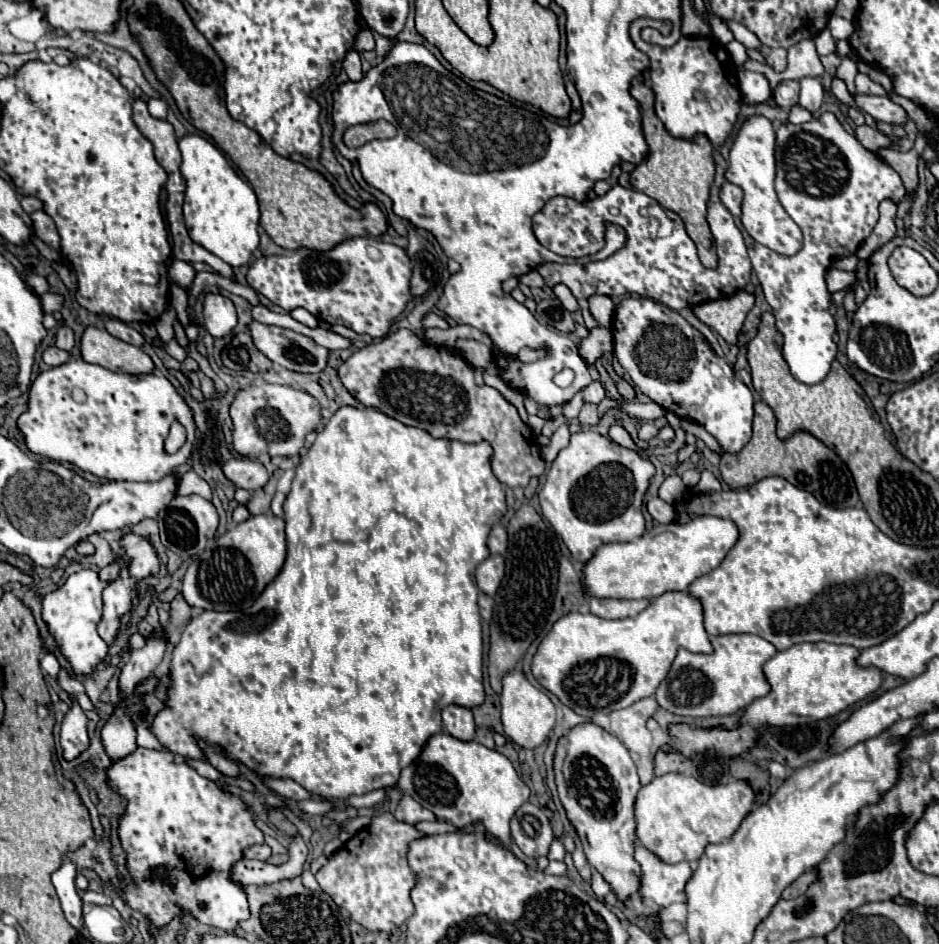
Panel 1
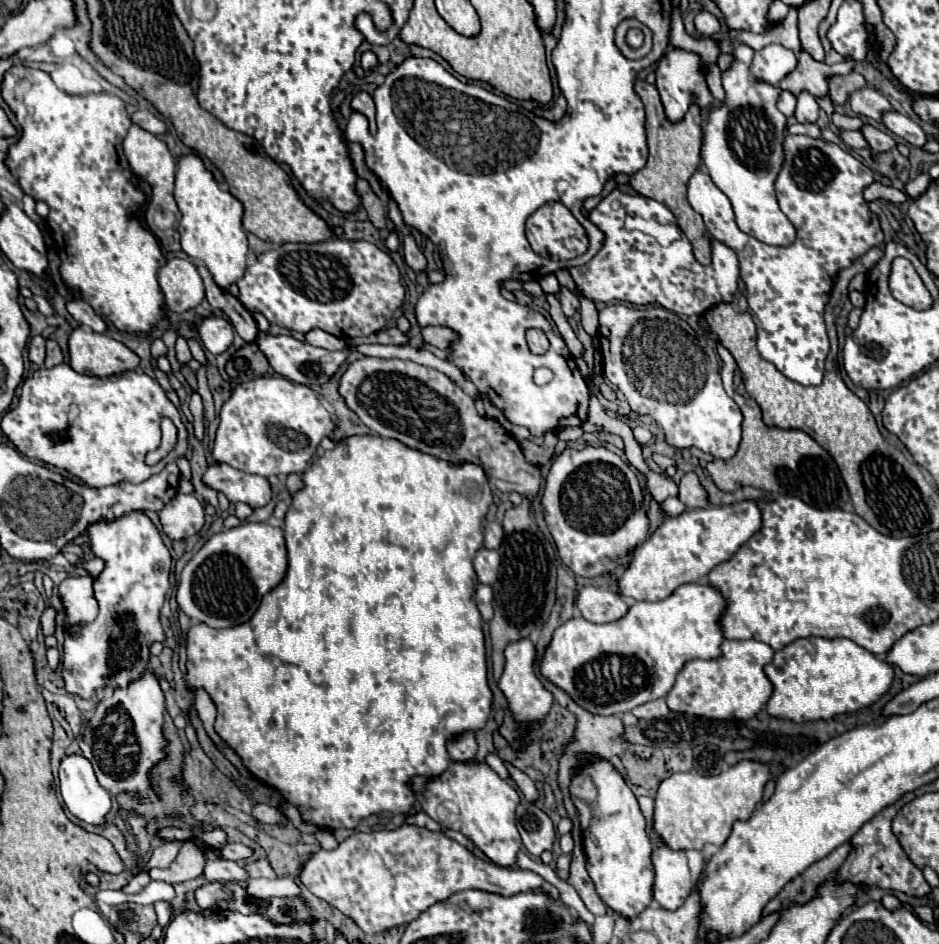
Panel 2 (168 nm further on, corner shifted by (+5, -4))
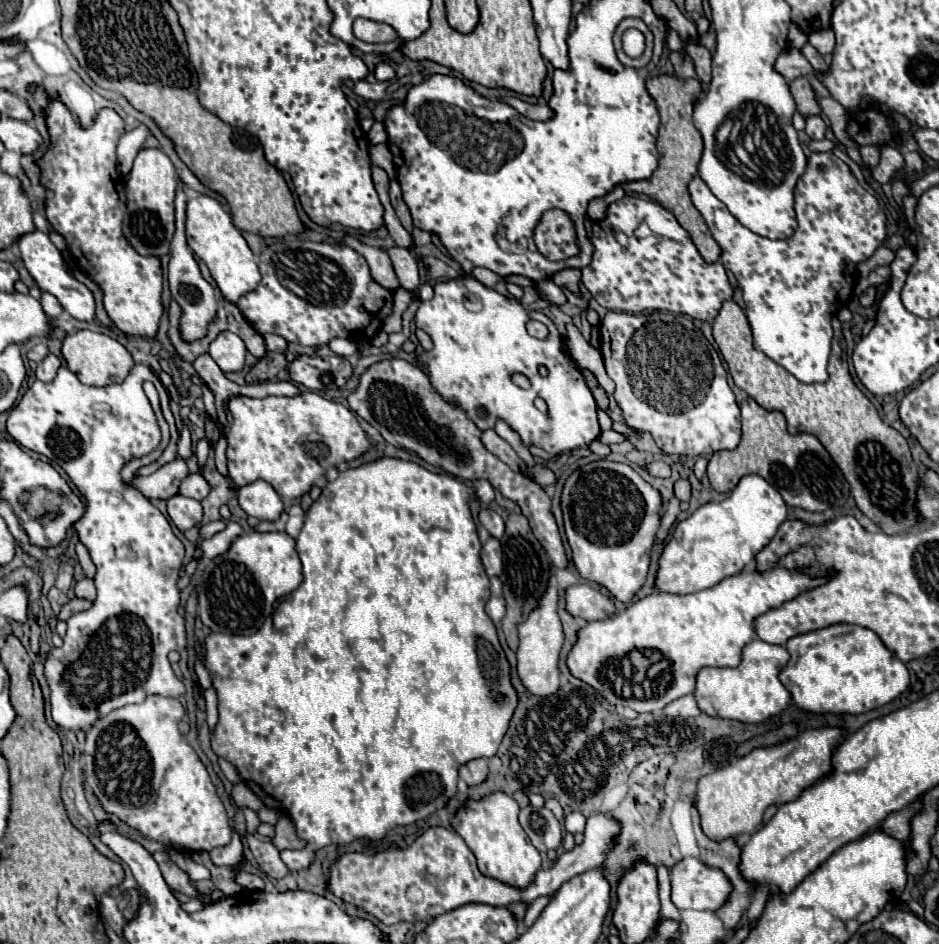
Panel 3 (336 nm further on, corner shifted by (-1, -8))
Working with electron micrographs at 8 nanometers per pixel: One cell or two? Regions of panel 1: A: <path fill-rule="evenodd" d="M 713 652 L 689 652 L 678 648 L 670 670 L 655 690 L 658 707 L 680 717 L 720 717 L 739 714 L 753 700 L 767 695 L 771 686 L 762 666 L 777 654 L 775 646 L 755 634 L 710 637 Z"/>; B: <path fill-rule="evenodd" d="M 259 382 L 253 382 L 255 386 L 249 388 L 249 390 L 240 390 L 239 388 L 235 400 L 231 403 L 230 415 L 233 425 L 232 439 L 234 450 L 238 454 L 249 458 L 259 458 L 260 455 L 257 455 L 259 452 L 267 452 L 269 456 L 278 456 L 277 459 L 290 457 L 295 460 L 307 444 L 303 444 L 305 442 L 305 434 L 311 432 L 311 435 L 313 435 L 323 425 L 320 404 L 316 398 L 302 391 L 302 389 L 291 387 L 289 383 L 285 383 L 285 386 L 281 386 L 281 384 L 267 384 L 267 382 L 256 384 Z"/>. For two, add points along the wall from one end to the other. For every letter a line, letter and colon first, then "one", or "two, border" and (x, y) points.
A: one
B: one

